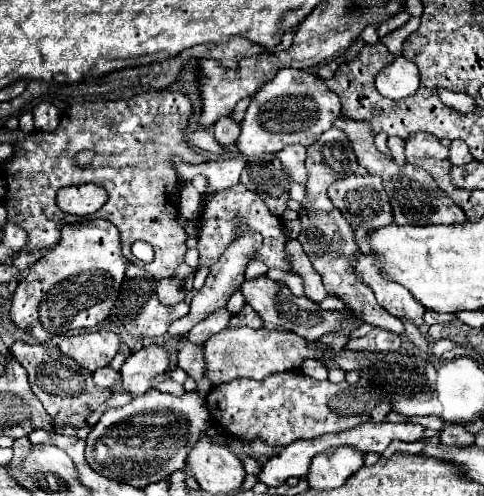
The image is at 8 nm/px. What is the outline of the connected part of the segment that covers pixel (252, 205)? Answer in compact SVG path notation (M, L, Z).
M235 185L231 189L213 193L207 197L203 211L201 211L201 231L199 231L199 241L197 241L197 251L199 251L199 265L209 267L213 261L217 261L223 251L239 237L239 233L245 231L259 231L263 235L263 245L249 255L249 259L257 259L263 261L267 267L271 269L281 269L281 271L291 271L289 265L289 257L285 253L285 245L289 241L289 237L285 235L285 227L283 221L279 217L275 217L273 213L269 213L267 205L261 201L261 197L257 197L257 193L249 191L245 185Z

